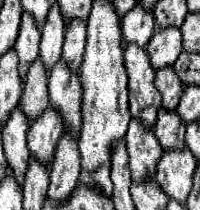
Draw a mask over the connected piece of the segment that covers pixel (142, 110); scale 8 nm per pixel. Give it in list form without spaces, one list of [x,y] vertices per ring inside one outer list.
[[[126,45],[124,65],[128,71],[130,113],[146,129],[152,129],[156,123],[156,113],[160,109],[160,93],[154,87],[156,71],[152,71],[146,51],[136,45]]]

